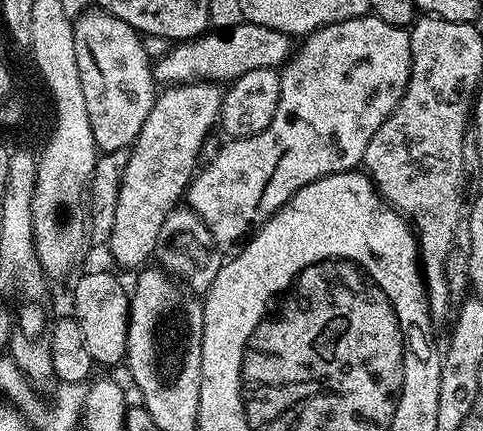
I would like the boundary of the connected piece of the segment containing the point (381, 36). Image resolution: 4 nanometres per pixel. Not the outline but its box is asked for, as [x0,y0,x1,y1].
[184,16,412,252]

